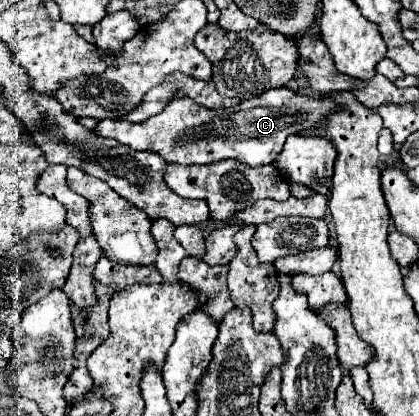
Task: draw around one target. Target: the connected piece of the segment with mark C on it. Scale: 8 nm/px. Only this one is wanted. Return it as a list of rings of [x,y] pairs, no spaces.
[[[289,88],[267,90],[255,98],[243,100],[239,106],[229,110],[211,110],[191,102],[189,98],[175,98],[155,118],[133,124],[125,120],[99,120],[95,134],[103,138],[113,138],[127,144],[131,150],[157,152],[167,164],[211,164],[225,158],[235,158],[247,166],[271,164],[283,150],[287,136],[299,134],[311,128],[317,120],[323,120],[335,102],[329,98],[307,98],[297,96]]]

